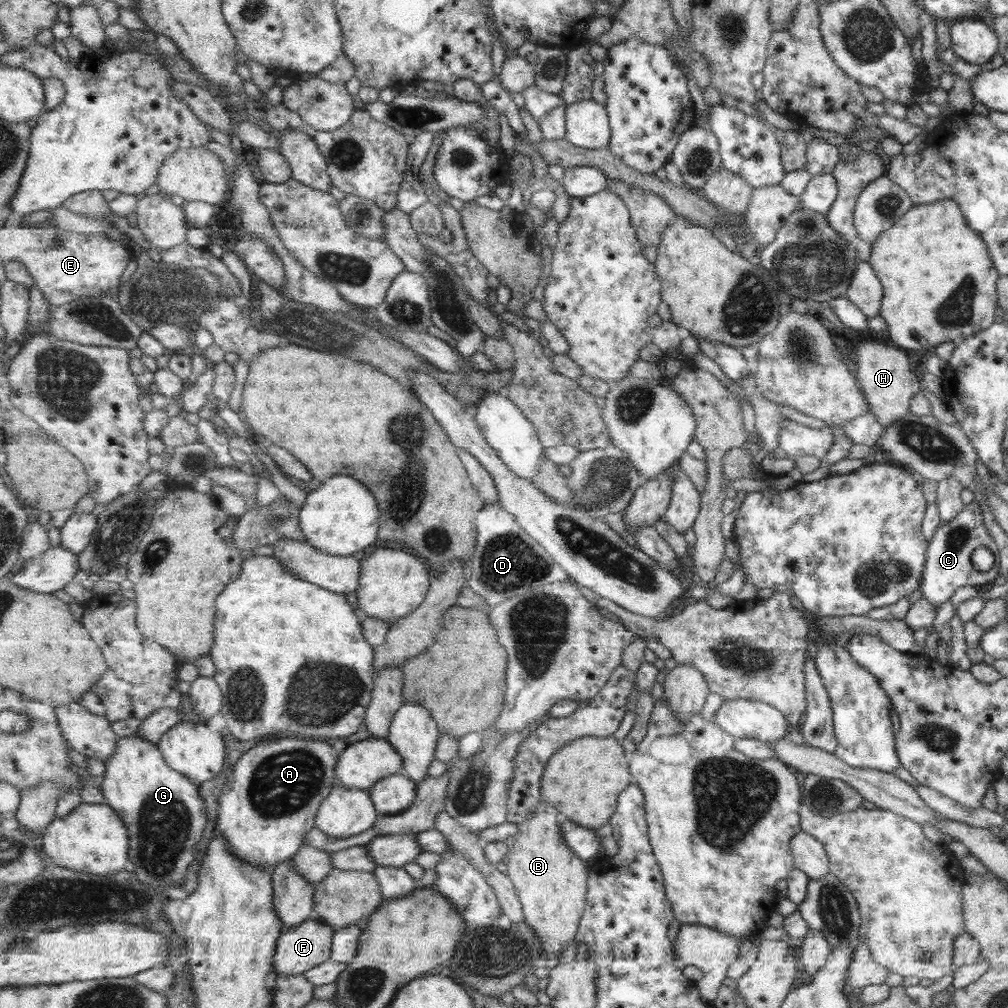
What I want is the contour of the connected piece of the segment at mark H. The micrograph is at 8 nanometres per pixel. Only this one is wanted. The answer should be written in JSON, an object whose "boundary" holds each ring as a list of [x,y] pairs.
{"boundary":[[[863,340],[854,355],[855,376],[869,412],[883,427],[903,418],[908,413],[909,401],[920,392],[919,381],[913,372],[906,351],[885,343]]]}

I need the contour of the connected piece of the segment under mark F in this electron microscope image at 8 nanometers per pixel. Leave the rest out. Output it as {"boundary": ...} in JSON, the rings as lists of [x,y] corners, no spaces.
{"boundary":[[[313,917],[285,930],[277,943],[274,967],[279,975],[301,974],[328,961],[335,929]]]}

